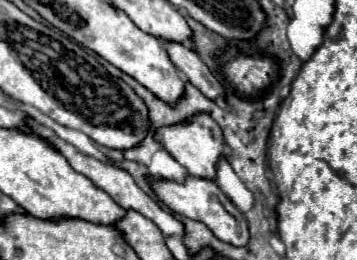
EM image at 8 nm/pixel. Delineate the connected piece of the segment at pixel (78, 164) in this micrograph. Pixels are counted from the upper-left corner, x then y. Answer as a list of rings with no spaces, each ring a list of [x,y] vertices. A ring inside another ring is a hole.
[[[28,118],[28,124],[38,132],[38,136],[42,136],[42,138],[46,138],[46,140],[50,140],[56,148],[58,148],[58,152],[68,160],[68,164],[76,170],[76,172],[80,172],[80,174],[84,174],[86,178],[90,178],[92,182],[94,182],[94,186],[96,188],[100,188],[100,190],[104,190],[118,206],[122,206],[124,210],[136,210],[138,214],[144,214],[148,220],[152,220],[158,228],[160,228],[160,232],[162,234],[172,234],[172,236],[186,236],[186,230],[184,230],[184,224],[172,214],[172,212],[166,212],[166,210],[162,210],[160,206],[158,206],[158,202],[156,200],[152,200],[136,182],[134,182],[134,178],[126,172],[126,170],[122,170],[122,168],[118,168],[118,166],[110,166],[110,164],[104,164],[104,162],[100,162],[100,160],[96,160],[96,158],[88,158],[88,156],[84,156],[84,154],[80,154],[74,146],[70,146],[70,144],[66,144],[64,140],[60,140],[50,128],[46,128],[46,126],[42,126],[40,122],[36,122],[36,120],[32,120],[32,118]]]

